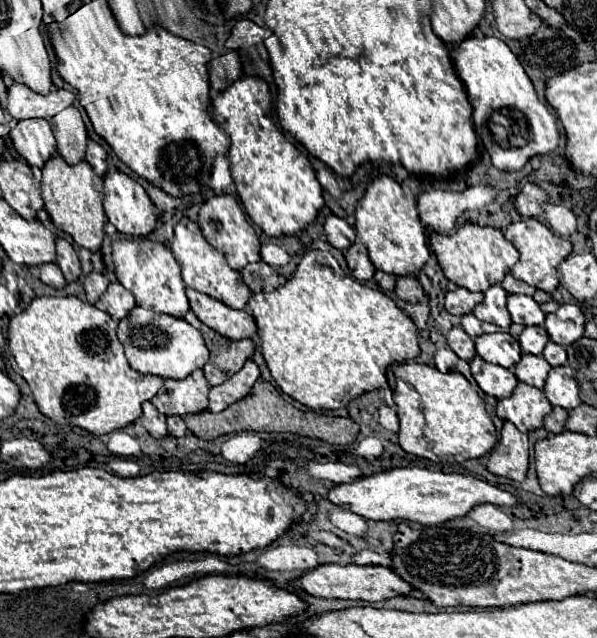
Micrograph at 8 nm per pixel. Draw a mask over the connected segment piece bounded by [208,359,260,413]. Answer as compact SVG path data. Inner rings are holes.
M252 359L246 361L244 367L236 375L232 375L222 385L210 389L210 407L208 409L218 413L218 411L224 411L228 405L244 399L252 391L258 377L260 377L258 365Z

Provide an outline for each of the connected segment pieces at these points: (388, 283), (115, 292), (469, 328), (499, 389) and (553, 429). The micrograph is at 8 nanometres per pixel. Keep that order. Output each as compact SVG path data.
M376 271L374 279L378 281L378 285L384 289L384 291L394 291L394 285L396 285L396 277L394 275L388 275L384 271Z
M118 281L108 285L108 289L106 289L106 293L102 295L100 303L102 303L104 311L106 311L106 313L110 313L116 321L120 321L120 319L128 317L128 313L136 307L132 293L130 293L130 291L126 291Z
M468 313L468 315L462 317L462 329L464 329L470 337L474 337L474 339L480 337L480 335L484 335L484 333L498 333L498 331L500 331L498 325L484 323L484 321L476 319L472 313Z
M474 357L470 361L470 371L472 371L472 377L476 379L476 383L480 385L480 389L486 395L496 397L496 399L510 397L518 385L518 379L510 369L486 363L480 357Z
M554 407L552 413L544 421L544 429L548 433L564 433L566 431L566 419L568 419L568 411Z

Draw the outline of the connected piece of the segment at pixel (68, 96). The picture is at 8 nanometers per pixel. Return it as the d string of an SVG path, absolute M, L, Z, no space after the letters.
M14 83L8 91L8 113L14 119L50 119L62 109L74 105L76 95L64 89L52 91L48 95L38 95L22 83Z

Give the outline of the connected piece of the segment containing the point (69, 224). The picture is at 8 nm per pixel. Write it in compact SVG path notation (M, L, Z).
M56 153L42 169L42 199L46 205L48 215L52 217L54 225L68 233L80 247L96 253L100 251L104 239L104 223L106 215L102 209L102 177L98 177L86 161L78 165L68 165Z

